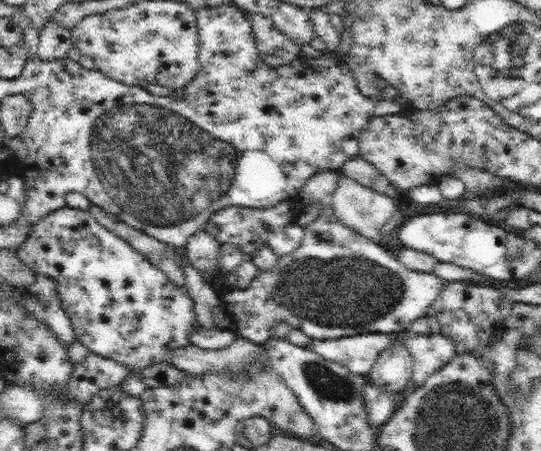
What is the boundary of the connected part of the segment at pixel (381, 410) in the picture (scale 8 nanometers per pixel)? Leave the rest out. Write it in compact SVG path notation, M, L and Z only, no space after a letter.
M368 382L365 389L364 403L368 412L370 425L379 430L399 408L400 394L385 392L382 386Z

